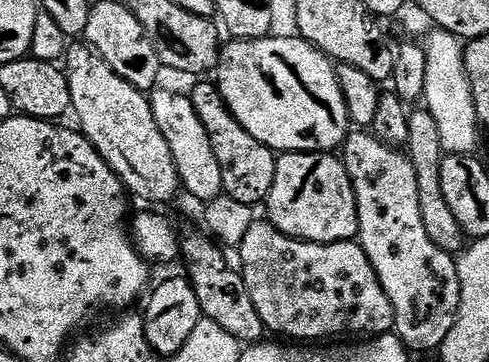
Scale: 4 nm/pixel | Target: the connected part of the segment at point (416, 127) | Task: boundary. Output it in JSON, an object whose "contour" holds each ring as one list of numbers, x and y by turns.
{"contour":[[417,108,410,113,408,120,408,144,405,147,415,168,416,179,419,181,419,204,422,213,423,228,427,231,428,239,436,247,443,248,452,254,464,251,467,244,467,236,459,226,459,220,452,215,447,200,443,197,441,166,444,158,444,150,440,139,439,126,429,110]]}

